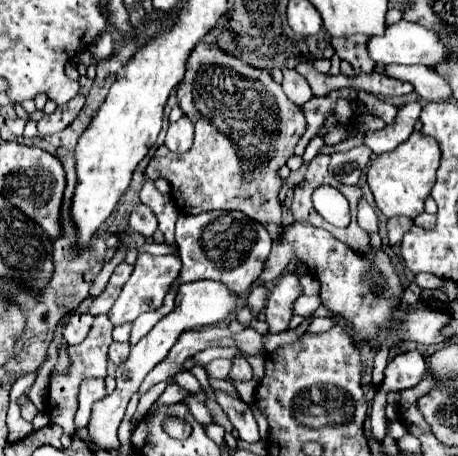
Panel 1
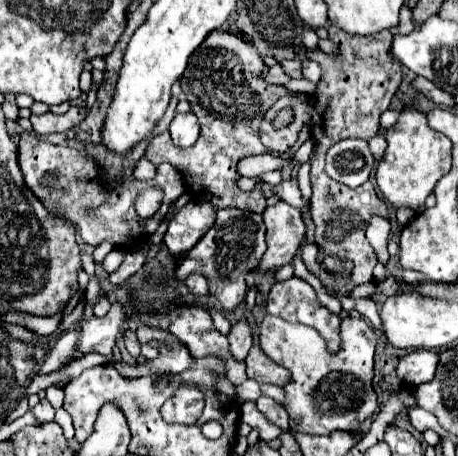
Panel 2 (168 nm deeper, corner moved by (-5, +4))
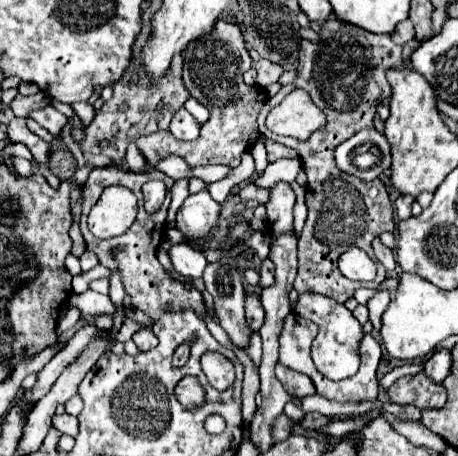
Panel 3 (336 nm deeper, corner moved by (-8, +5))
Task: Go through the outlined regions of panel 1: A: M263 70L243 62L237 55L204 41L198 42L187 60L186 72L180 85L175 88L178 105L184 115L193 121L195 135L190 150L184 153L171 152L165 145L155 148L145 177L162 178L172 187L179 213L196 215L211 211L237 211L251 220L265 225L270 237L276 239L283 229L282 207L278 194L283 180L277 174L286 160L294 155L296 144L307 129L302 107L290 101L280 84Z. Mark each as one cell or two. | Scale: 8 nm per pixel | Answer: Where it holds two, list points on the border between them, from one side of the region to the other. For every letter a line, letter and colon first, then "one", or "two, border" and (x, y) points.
A: one

